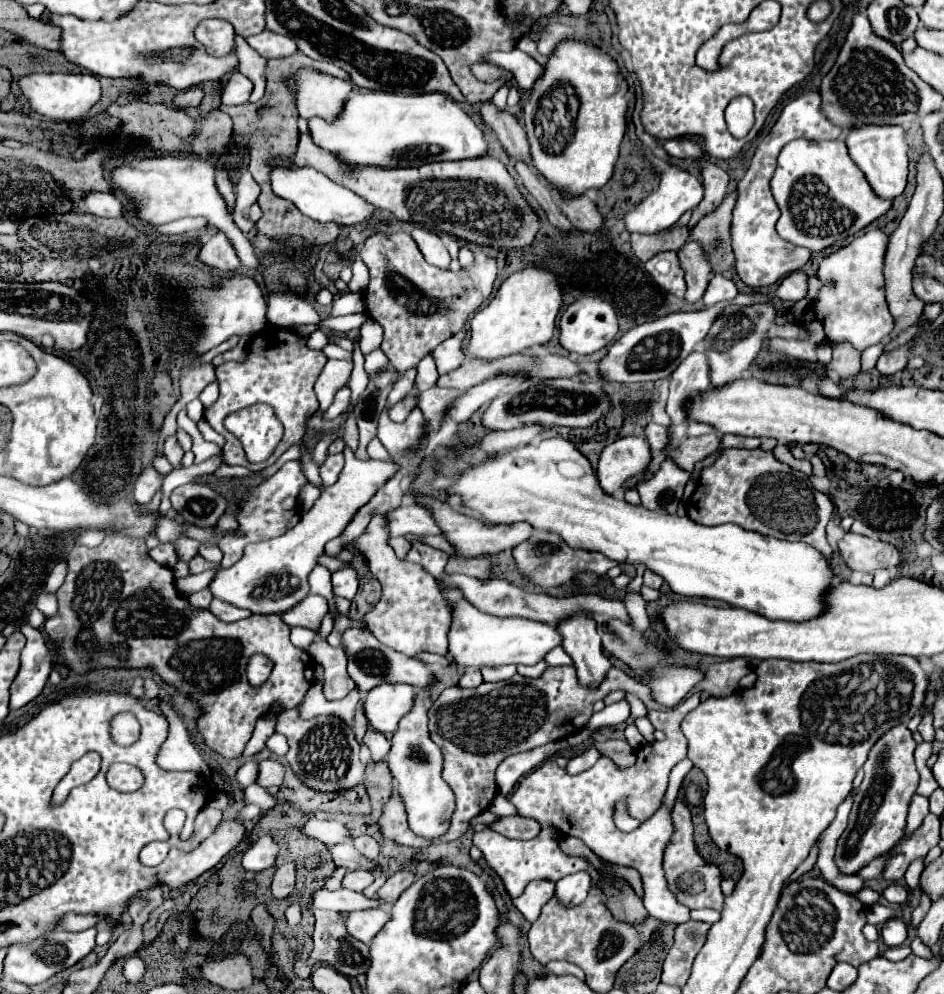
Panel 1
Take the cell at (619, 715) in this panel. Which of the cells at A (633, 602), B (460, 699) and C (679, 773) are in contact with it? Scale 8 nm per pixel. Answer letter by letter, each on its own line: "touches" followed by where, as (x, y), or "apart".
A: apart
B: touches (589, 719)
C: apart

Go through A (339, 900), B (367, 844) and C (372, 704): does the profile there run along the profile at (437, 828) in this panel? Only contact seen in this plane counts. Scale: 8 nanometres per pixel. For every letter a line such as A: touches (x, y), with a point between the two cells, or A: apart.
A: apart
B: apart
C: touches (405, 714)

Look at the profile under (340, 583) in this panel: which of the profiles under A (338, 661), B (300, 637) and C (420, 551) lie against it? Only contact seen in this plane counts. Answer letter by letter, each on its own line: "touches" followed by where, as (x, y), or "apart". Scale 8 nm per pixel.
A: apart
B: apart
C: apart

